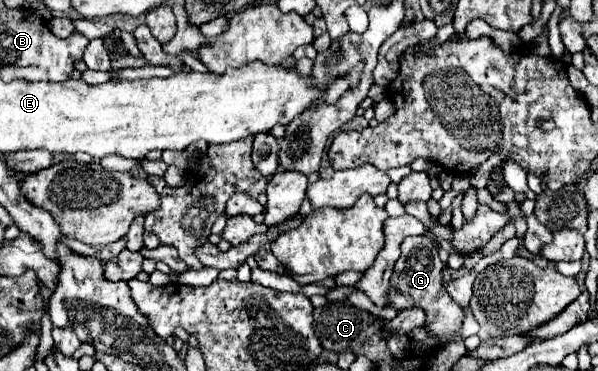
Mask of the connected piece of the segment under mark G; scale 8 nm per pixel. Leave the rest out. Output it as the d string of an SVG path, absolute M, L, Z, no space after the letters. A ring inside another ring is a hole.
M423 235L407 237L401 245L401 257L395 263L395 271L391 275L391 303L395 309L405 311L411 307L419 307L427 315L427 329L431 335L443 339L443 343L459 343L461 337L461 323L463 323L463 311L459 305L453 303L453 299L443 289L443 277L441 271L445 269L443 261L437 255L435 243Z

